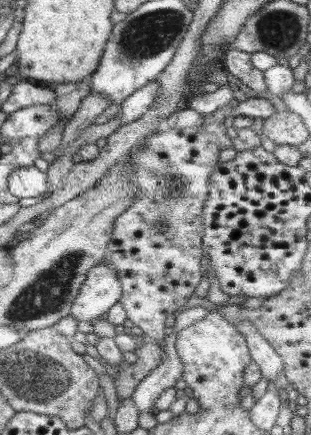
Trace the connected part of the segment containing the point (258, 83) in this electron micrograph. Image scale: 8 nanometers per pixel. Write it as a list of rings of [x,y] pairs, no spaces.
[[[232,48],[227,51],[221,67],[226,69],[233,78],[237,78],[242,84],[264,98],[269,91],[265,73],[254,67],[251,57],[252,55],[246,52]]]

